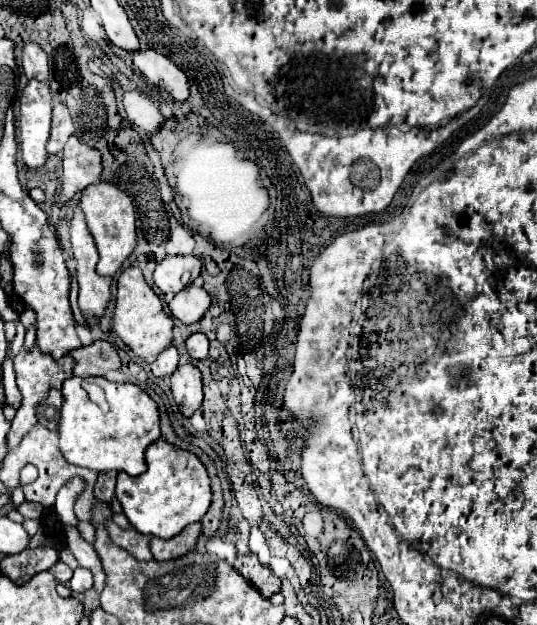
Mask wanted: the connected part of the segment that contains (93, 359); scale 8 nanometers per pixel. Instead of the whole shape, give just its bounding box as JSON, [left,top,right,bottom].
[71,340,121,378]

